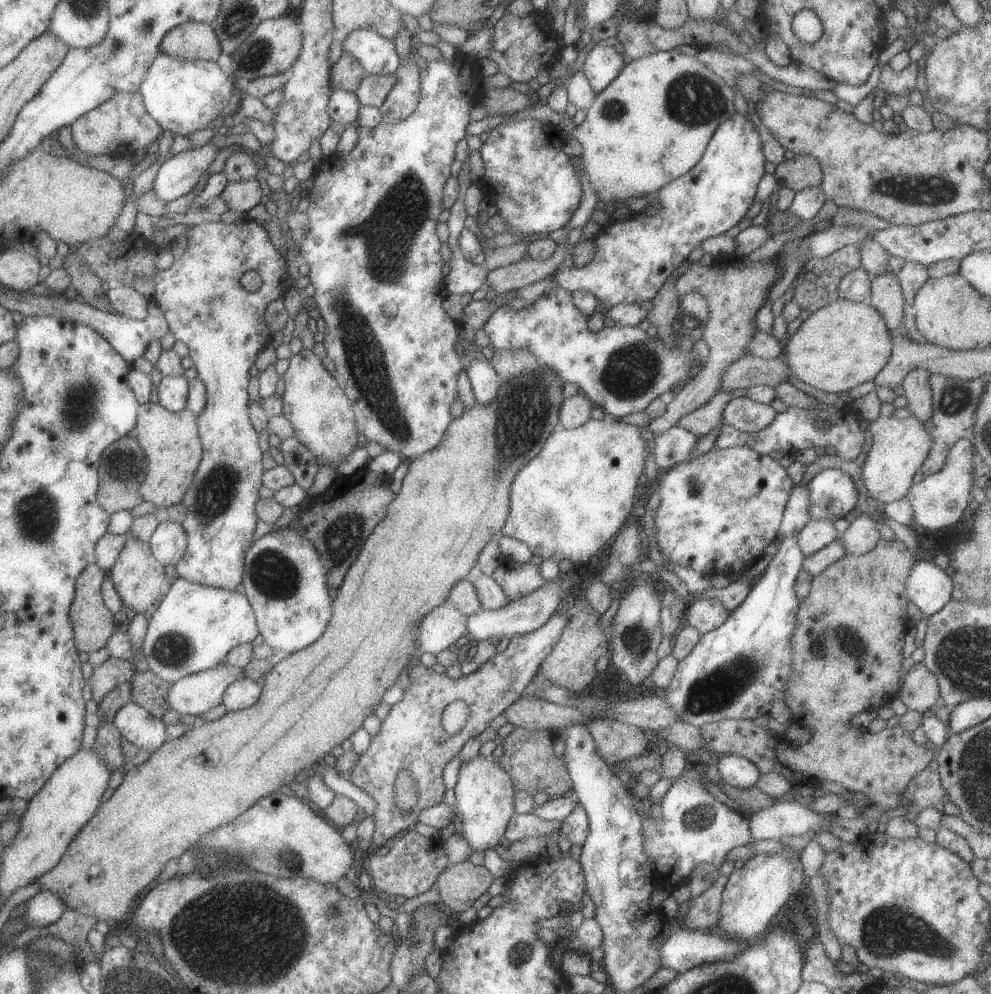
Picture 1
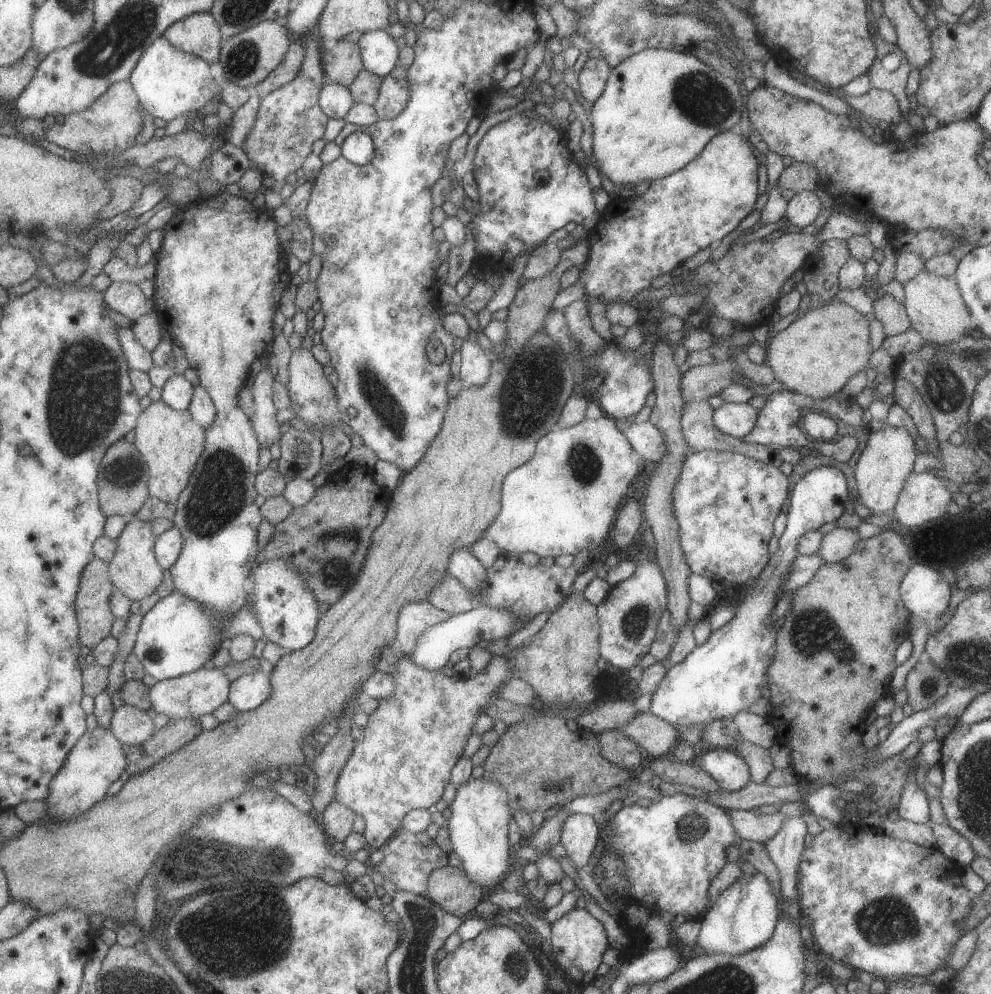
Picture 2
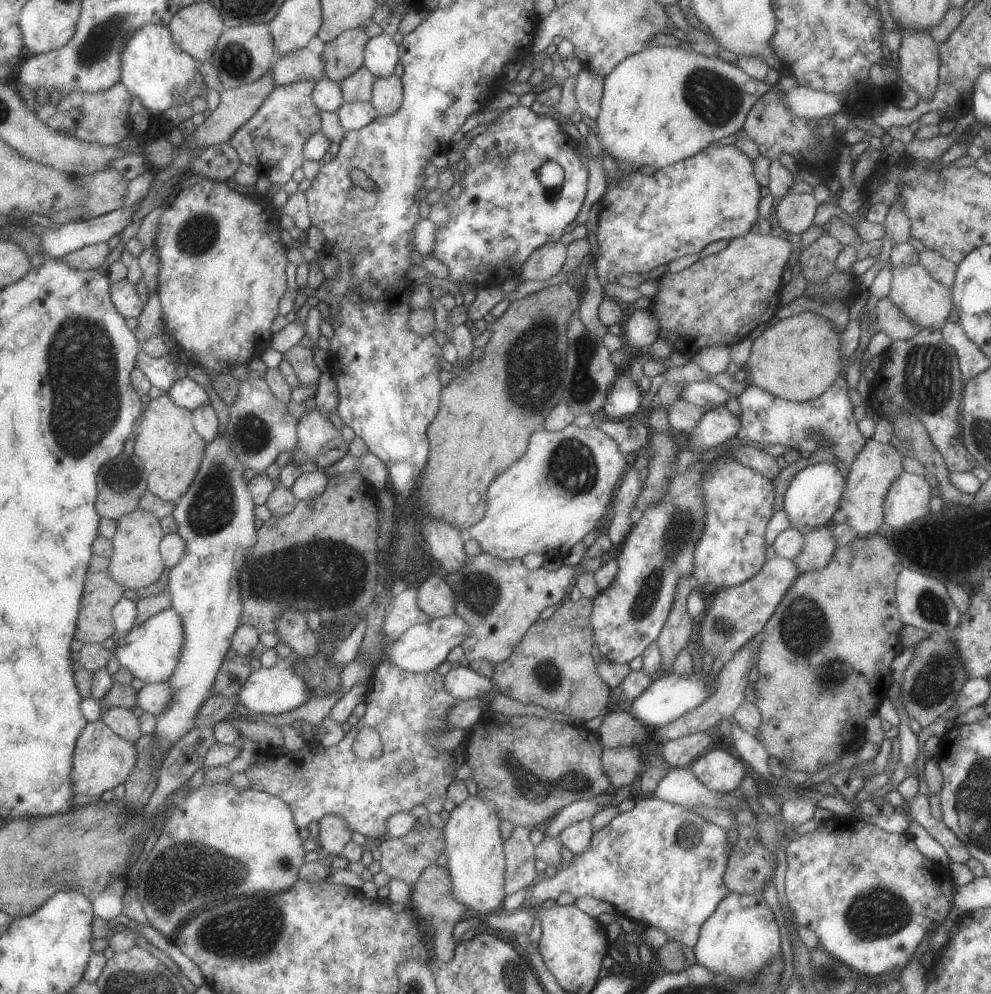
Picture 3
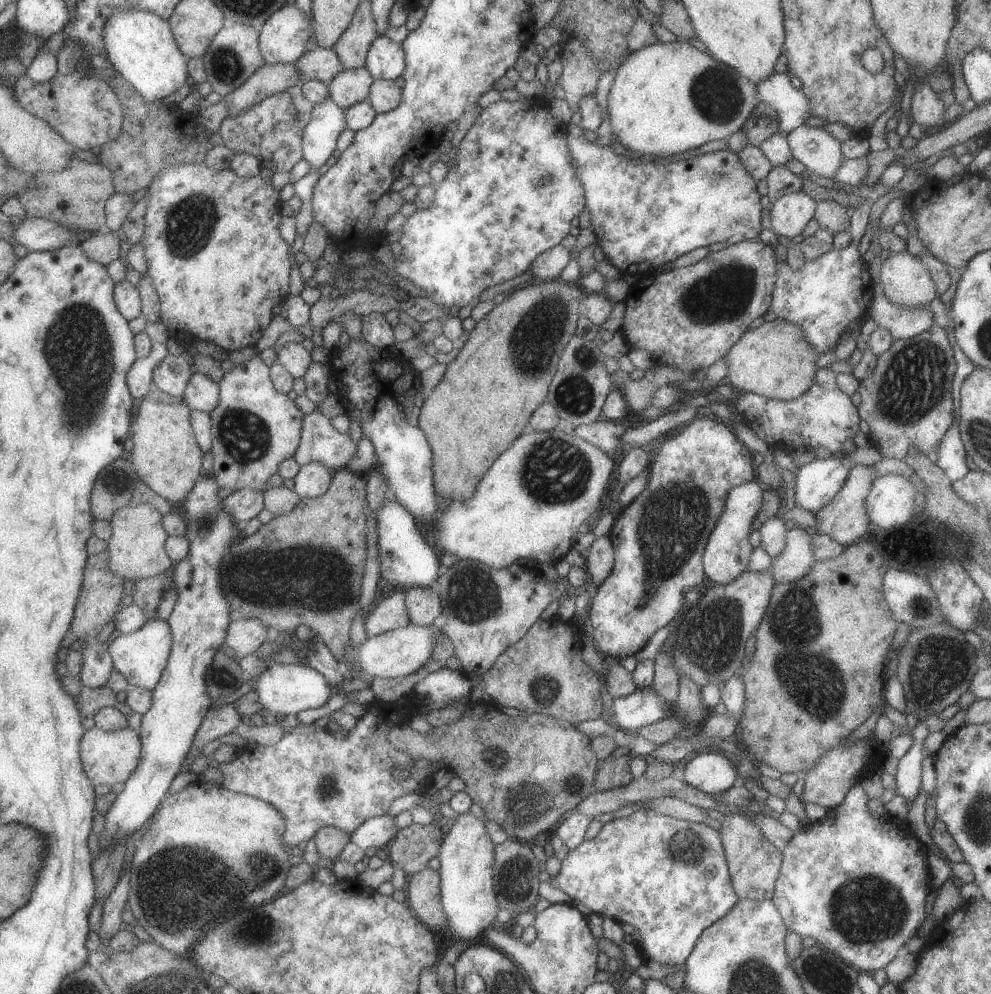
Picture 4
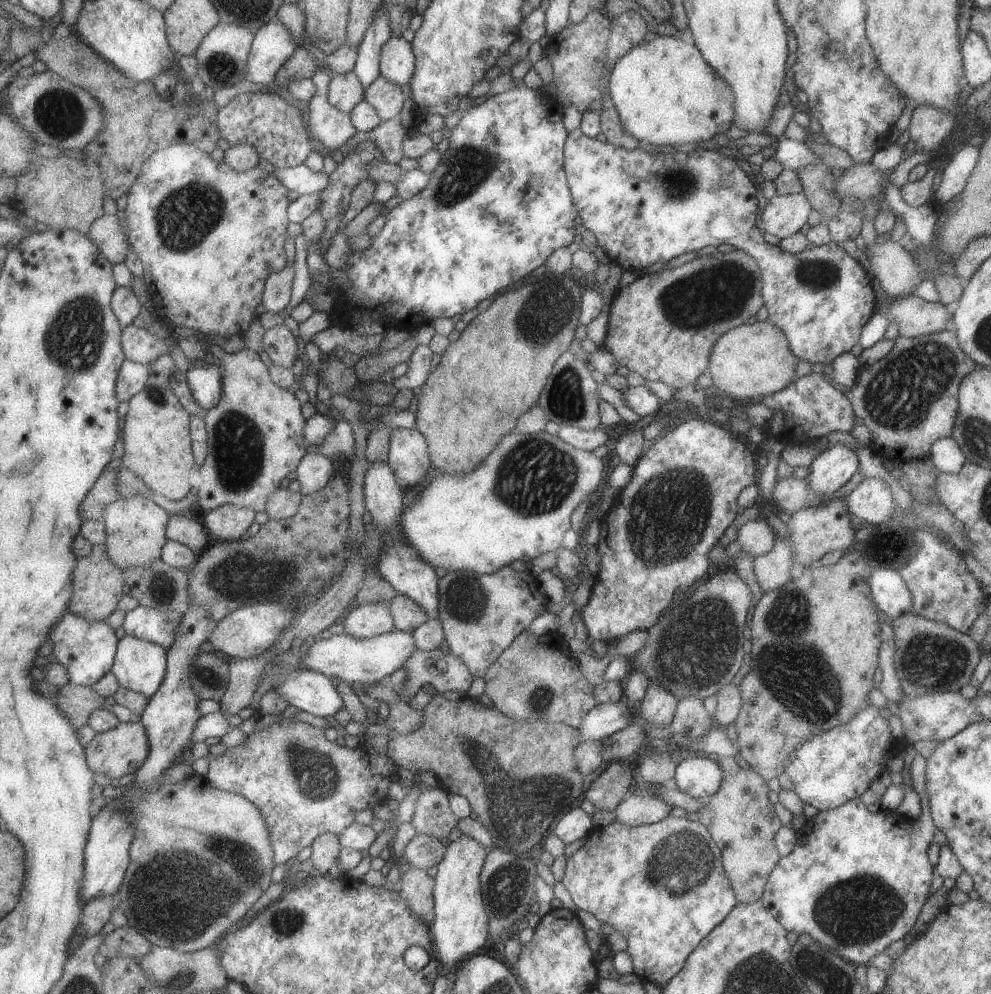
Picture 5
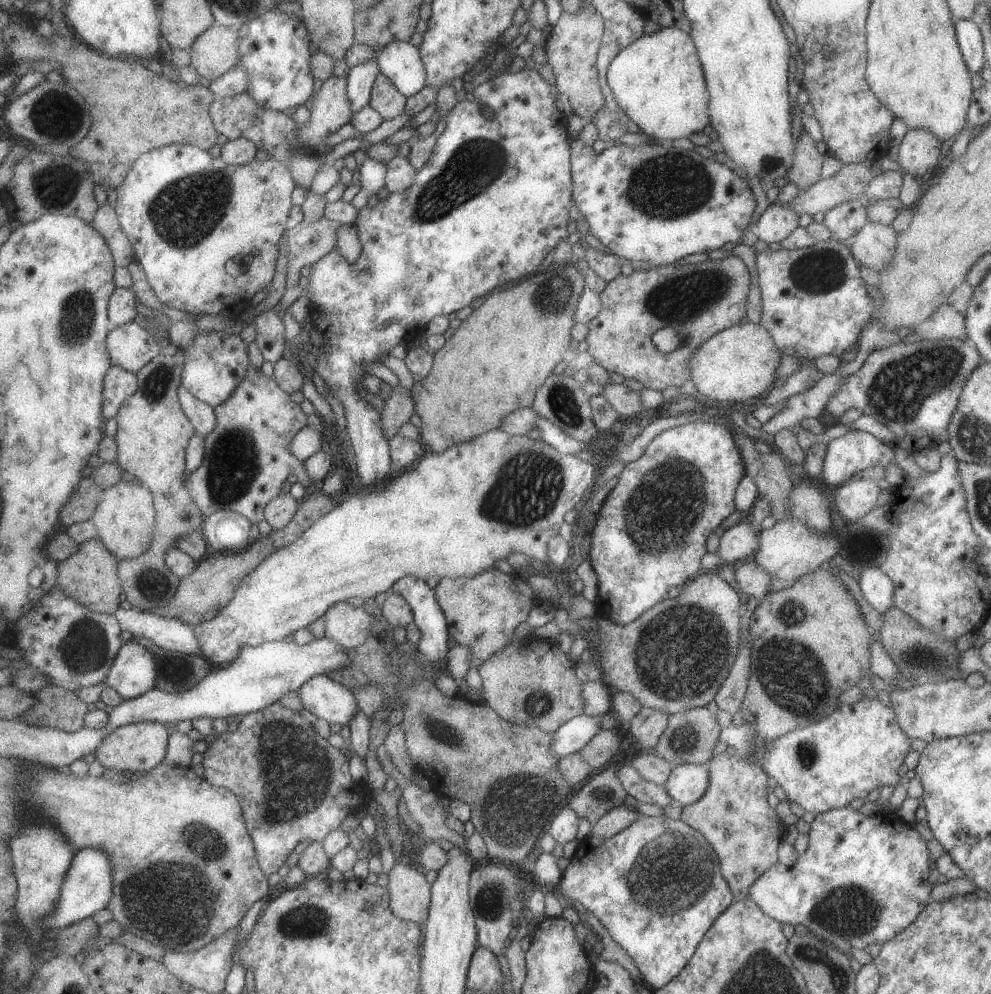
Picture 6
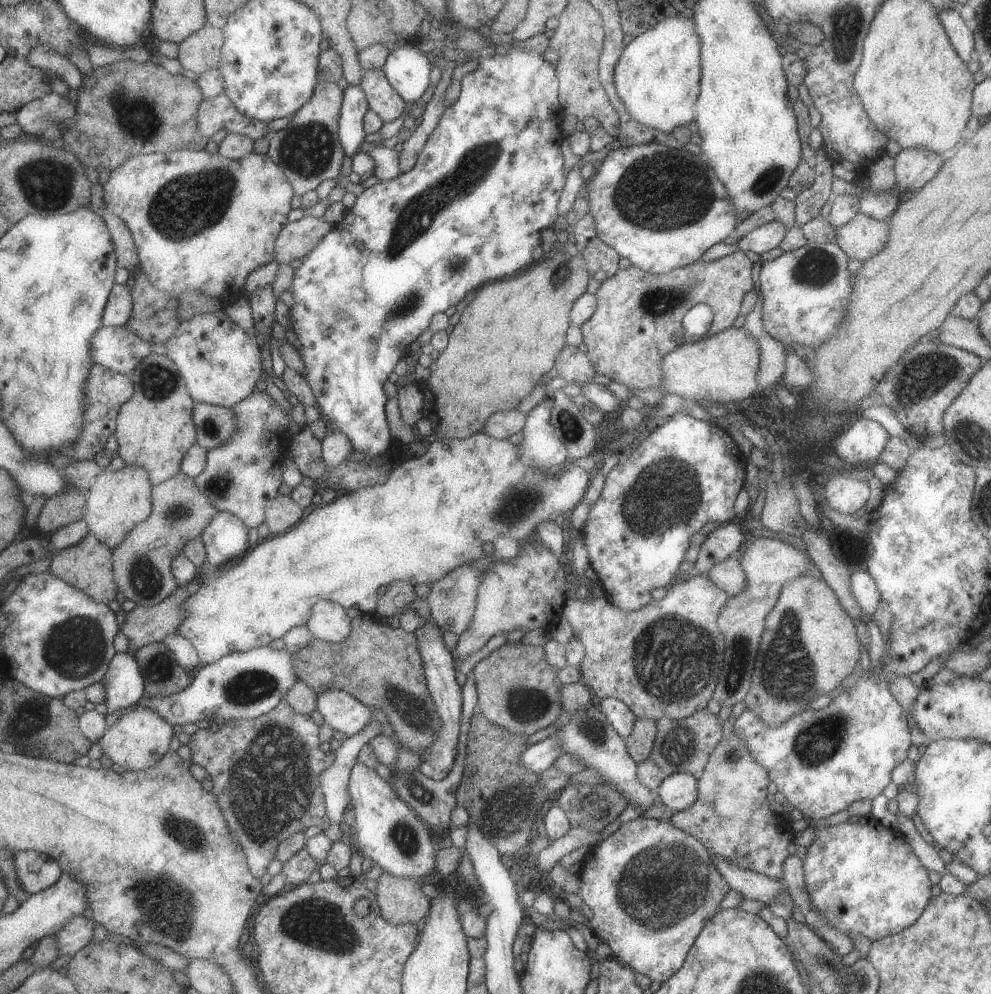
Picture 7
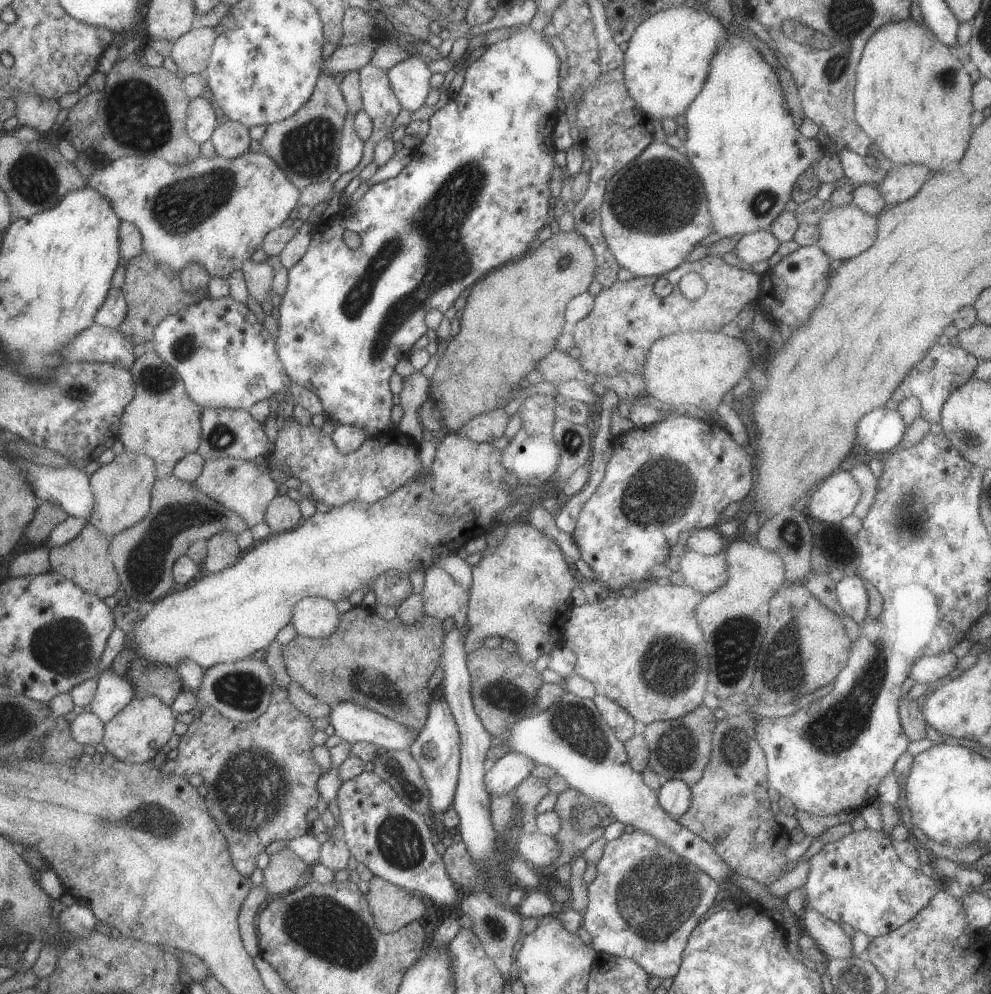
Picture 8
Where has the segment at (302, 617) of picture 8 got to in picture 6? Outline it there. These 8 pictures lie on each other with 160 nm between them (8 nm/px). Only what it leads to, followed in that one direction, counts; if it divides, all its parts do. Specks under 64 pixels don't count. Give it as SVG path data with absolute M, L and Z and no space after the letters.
M341 601L332 604L325 612L324 636L334 640L344 649L352 649L363 644L371 634L371 624L375 621L358 602Z

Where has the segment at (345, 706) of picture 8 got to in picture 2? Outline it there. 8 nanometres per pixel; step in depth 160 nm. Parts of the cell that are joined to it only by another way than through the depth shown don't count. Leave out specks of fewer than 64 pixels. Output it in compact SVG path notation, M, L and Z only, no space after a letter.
M261 670L253 674L241 675L230 682L226 701L236 711L250 711L267 698L271 687L269 676Z

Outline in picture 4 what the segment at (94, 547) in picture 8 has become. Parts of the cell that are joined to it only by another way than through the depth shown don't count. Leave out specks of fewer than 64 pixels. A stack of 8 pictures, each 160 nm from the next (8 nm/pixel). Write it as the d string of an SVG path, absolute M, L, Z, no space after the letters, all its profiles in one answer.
M107 551L88 555L84 568L83 582L77 597L74 615L70 624L69 635L74 638L96 637L99 631L114 617L115 610L121 602L123 579L114 575L108 567Z

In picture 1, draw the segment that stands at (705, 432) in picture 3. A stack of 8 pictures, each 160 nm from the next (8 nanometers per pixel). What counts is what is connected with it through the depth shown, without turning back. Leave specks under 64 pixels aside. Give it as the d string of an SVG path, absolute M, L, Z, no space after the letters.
M733 398L722 411L722 420L739 432L755 433L767 427L775 418L775 410L768 403L753 402L749 398Z

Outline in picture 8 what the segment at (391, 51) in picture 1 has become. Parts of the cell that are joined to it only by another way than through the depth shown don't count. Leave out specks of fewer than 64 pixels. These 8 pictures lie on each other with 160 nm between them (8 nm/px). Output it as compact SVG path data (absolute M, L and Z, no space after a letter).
M416 55L409 56L386 71L389 86L401 107L413 113L419 110L431 90L427 60Z

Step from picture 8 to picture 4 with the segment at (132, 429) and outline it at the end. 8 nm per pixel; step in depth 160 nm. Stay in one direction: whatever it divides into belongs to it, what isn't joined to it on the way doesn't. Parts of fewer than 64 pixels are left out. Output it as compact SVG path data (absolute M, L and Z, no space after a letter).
M153 382L151 388L137 408L133 433L130 461L143 481L155 494L170 503L184 500L186 494L201 477L201 457L204 452L199 448L190 423L190 410L182 398L161 392Z

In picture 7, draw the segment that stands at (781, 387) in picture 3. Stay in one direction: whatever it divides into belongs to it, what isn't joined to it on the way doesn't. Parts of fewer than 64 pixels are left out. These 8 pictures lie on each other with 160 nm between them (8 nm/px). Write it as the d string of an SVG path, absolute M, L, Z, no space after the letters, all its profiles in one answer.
M729 327L710 337L681 342L668 352L661 363L661 390L677 394L704 404L730 404L744 400L757 392L757 371L760 363L759 347L755 339L743 327Z

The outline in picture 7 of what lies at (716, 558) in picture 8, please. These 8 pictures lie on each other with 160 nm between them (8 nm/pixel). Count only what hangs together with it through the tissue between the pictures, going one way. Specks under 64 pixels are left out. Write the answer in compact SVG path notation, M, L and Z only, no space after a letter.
M734 556L720 560L709 569L709 578L729 597L745 590L746 578L740 562Z

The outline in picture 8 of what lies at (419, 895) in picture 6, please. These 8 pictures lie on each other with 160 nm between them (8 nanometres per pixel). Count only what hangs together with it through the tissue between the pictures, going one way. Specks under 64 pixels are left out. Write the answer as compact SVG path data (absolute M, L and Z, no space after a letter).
M378 877L369 880L369 890L365 894L367 904L372 912L375 927L383 933L393 933L413 921L418 921L425 914L425 906L419 897L409 893L405 888L394 886Z

